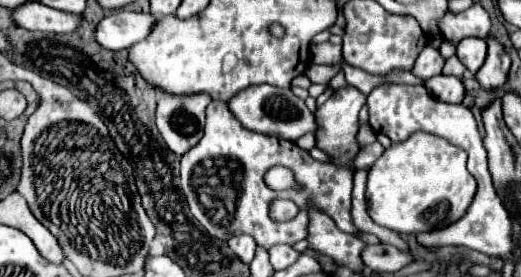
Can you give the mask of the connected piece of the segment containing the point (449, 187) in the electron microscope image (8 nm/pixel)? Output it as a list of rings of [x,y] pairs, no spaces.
[[[416,131],[406,141],[392,143],[384,155],[372,165],[368,171],[368,187],[366,187],[366,201],[368,201],[368,215],[382,227],[392,229],[396,233],[418,233],[430,231],[438,227],[446,227],[458,221],[466,207],[470,207],[470,199],[476,193],[476,179],[466,169],[466,151],[448,143],[446,139]]]

